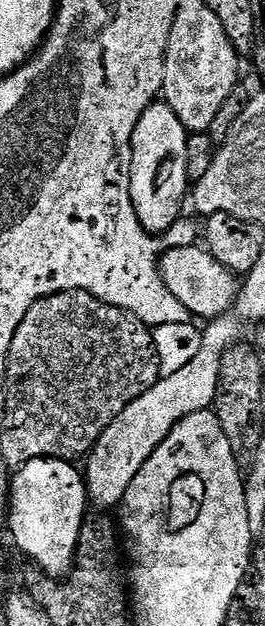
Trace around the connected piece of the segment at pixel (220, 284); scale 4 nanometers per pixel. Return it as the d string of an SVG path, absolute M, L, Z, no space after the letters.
M194 245L166 250L158 265L166 288L170 288L170 292L174 292L174 296L178 296L178 300L182 300L182 304L186 304L188 311L197 319L211 320L227 315L233 309L238 293L237 275L218 264L207 249Z

